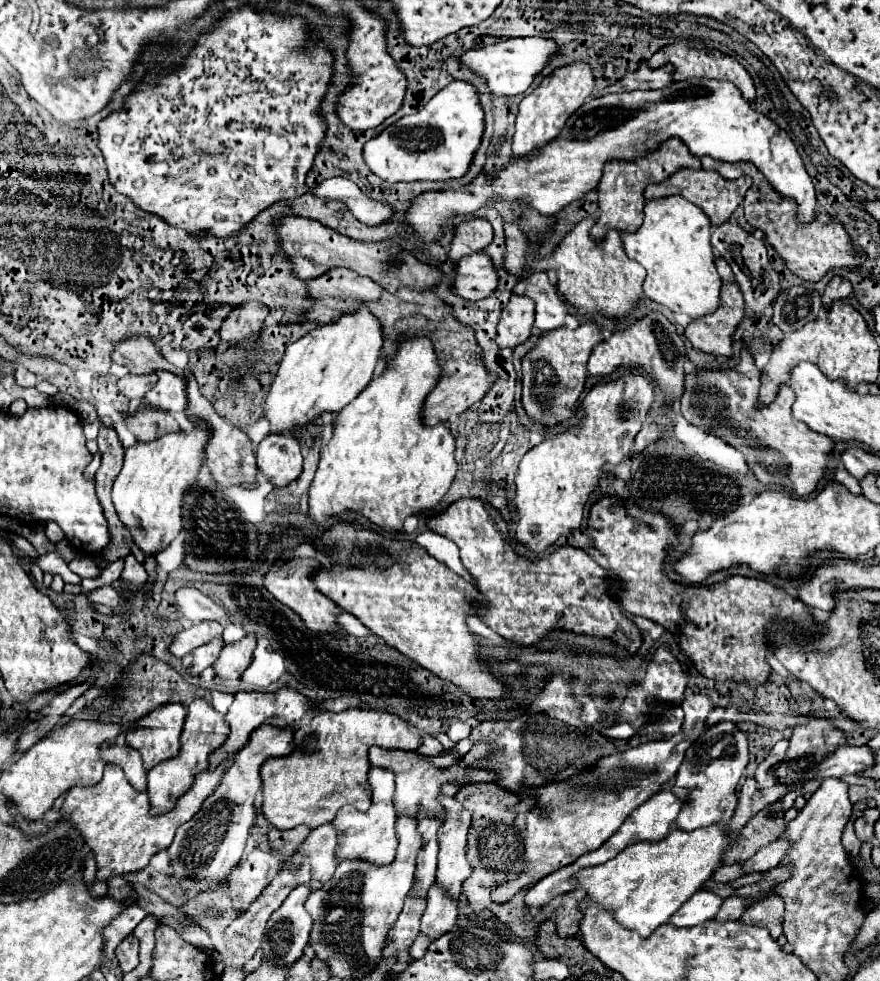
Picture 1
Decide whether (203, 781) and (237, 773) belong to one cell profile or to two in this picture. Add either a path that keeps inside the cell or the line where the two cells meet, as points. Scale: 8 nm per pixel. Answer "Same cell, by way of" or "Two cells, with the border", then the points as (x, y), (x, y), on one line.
Two cells, with the border (167, 850), (168, 846), (174, 841), (176, 830), (182, 824), (188, 822), (200, 810), (204, 800), (220, 785), (225, 771), (233, 762), (234, 754)

